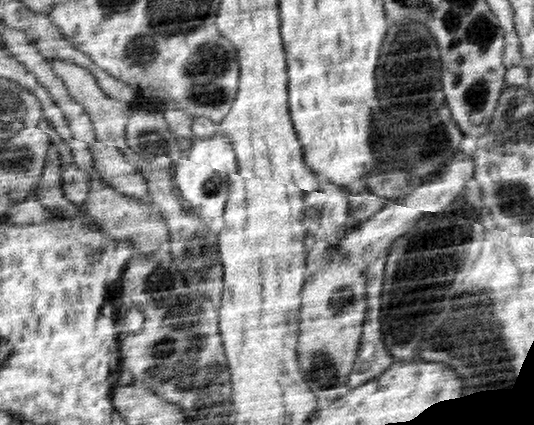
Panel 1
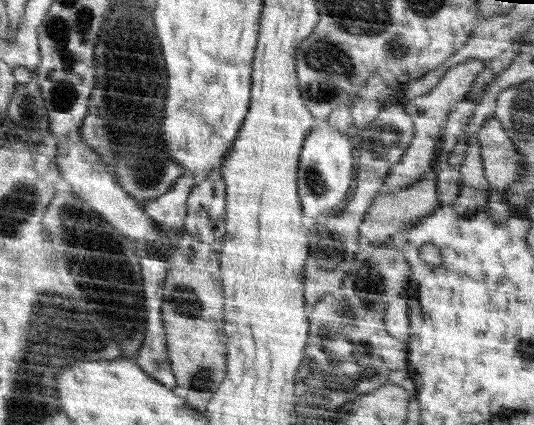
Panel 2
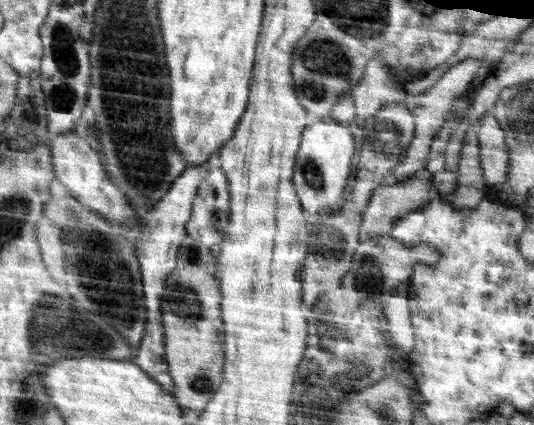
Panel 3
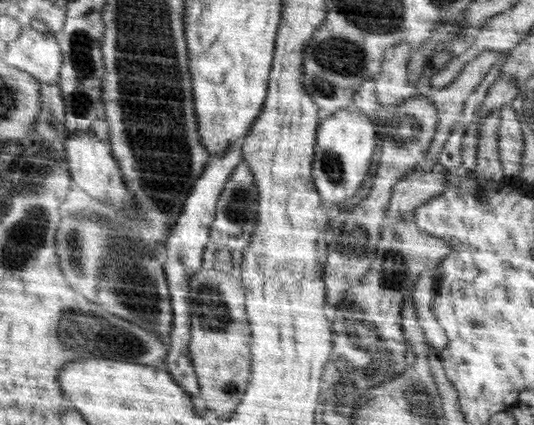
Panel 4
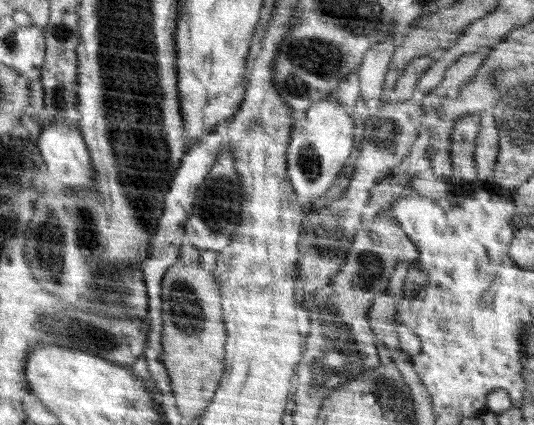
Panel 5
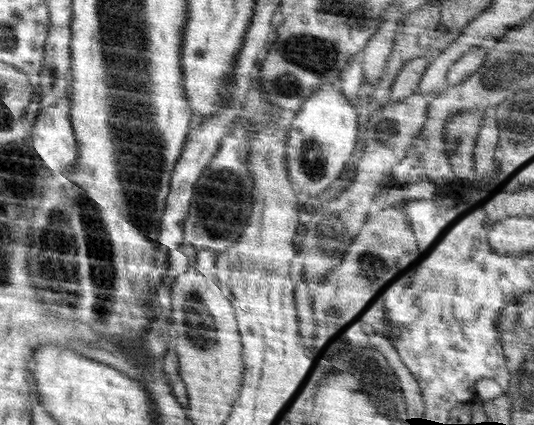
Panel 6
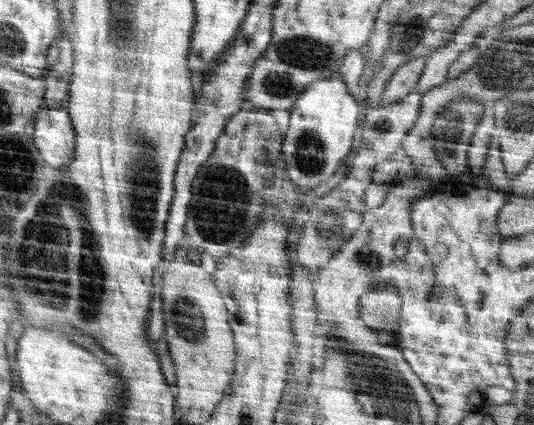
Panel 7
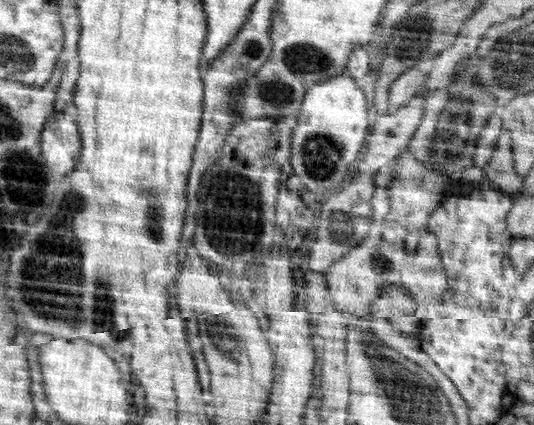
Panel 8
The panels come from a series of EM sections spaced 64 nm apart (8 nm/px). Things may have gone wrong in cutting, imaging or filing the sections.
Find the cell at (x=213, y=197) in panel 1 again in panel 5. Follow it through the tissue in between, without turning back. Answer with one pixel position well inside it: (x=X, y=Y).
(x=321, y=142)

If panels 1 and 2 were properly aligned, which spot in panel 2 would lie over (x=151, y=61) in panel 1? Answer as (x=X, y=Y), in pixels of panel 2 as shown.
(x=388, y=59)

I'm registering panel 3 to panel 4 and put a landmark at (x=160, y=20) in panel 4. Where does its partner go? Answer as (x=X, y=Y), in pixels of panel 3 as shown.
(x=143, y=16)

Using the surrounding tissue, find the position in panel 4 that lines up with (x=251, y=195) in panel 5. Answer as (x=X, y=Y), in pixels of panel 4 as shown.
(x=273, y=195)

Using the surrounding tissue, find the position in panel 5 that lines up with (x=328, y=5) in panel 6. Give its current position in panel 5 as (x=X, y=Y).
(x=330, y=7)

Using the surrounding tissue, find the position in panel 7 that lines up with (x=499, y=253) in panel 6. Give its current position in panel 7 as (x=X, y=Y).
(x=515, y=267)

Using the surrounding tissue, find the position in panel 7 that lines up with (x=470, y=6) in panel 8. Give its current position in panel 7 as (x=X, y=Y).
(x=464, y=3)

